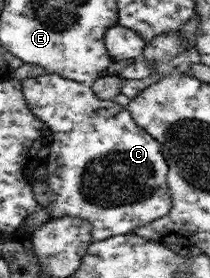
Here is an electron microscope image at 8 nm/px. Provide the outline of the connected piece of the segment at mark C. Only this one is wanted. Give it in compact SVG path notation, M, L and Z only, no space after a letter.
M46 74L35 78L26 78L21 81L21 88L26 100L26 106L30 108L30 112L36 118L42 120L46 124L47 129L53 133L53 141L51 142L51 151L47 155L45 162L47 165L48 185L50 189L56 193L56 199L52 201L46 208L50 211L50 217L54 216L78 216L84 218L92 224L92 242L104 241L114 235L125 235L132 233L138 227L144 227L148 223L152 223L155 219L168 215L172 205L172 196L170 188L167 185L167 174L169 166L162 154L161 146L144 130L138 126L127 107L121 107L115 100L101 100L98 98L90 85L82 82L66 79L58 74Z

